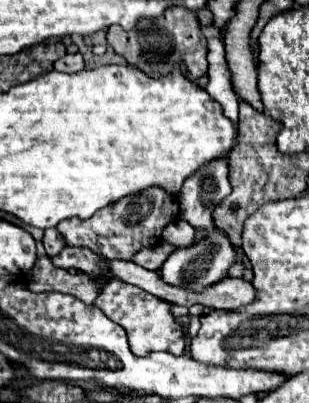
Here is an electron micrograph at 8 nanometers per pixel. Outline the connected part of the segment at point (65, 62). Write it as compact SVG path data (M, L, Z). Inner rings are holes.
M76 52L76 54L64 54L62 58L54 63L53 67L56 71L72 74L72 72L84 70L84 60L82 60L80 52Z

